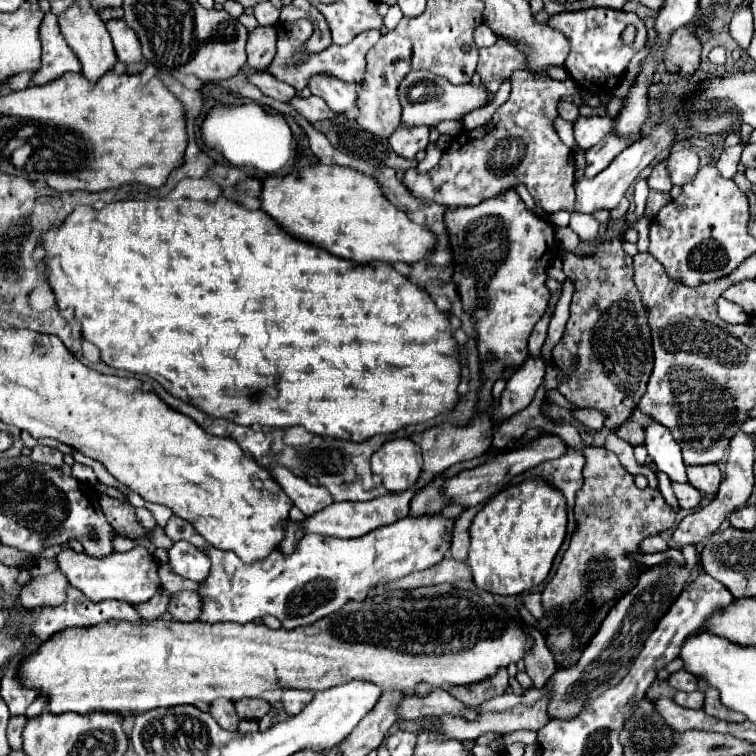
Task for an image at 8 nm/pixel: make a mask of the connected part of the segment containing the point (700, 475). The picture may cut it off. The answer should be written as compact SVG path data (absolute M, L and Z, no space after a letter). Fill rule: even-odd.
M689 466L687 468L687 476L689 476L689 484L695 486L699 492L703 494L711 494L715 496L721 484L721 472L719 466Z

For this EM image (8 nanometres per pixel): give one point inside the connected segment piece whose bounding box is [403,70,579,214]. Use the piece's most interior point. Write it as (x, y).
(519, 145)

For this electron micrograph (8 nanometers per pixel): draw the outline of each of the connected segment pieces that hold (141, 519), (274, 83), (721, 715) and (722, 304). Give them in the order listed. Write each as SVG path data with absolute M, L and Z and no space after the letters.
M139 508L139 510L137 510L137 522L139 522L145 530L151 530L151 528L155 528L155 526L157 526L157 524L155 524L153 514L149 514L149 510L147 510L147 508Z
M253 72L253 74L247 74L251 84L255 84L265 96L273 98L273 100L279 100L279 102L289 102L291 98L295 98L297 90L285 82L279 82L273 74L259 74L259 72Z
M709 688L705 692L705 712L719 718L719 720L727 720L727 722L745 722L745 714L739 714L739 712L733 712L733 710L727 710L721 700L719 700L719 690L717 688Z
M717 298L717 314L719 314L721 320L725 320L729 324L749 322L749 316L739 306L735 306L733 302L727 302L725 298Z

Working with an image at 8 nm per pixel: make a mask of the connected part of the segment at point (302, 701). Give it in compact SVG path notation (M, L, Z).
M283 690L283 696L281 696L283 710L287 716L299 714L311 700L313 700L311 690Z

